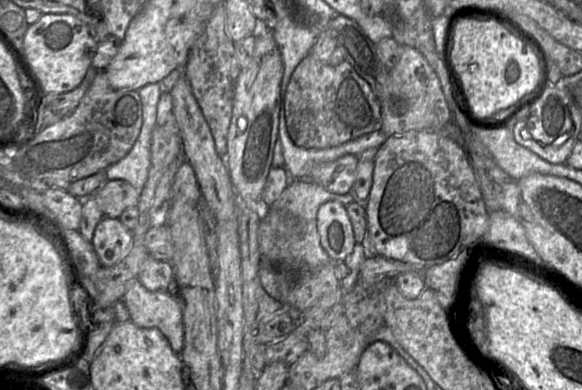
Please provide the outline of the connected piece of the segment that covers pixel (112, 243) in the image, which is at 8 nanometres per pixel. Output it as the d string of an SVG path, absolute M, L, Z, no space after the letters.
M104 216L91 242L101 267L111 267L125 257L133 245L133 233L119 218Z

